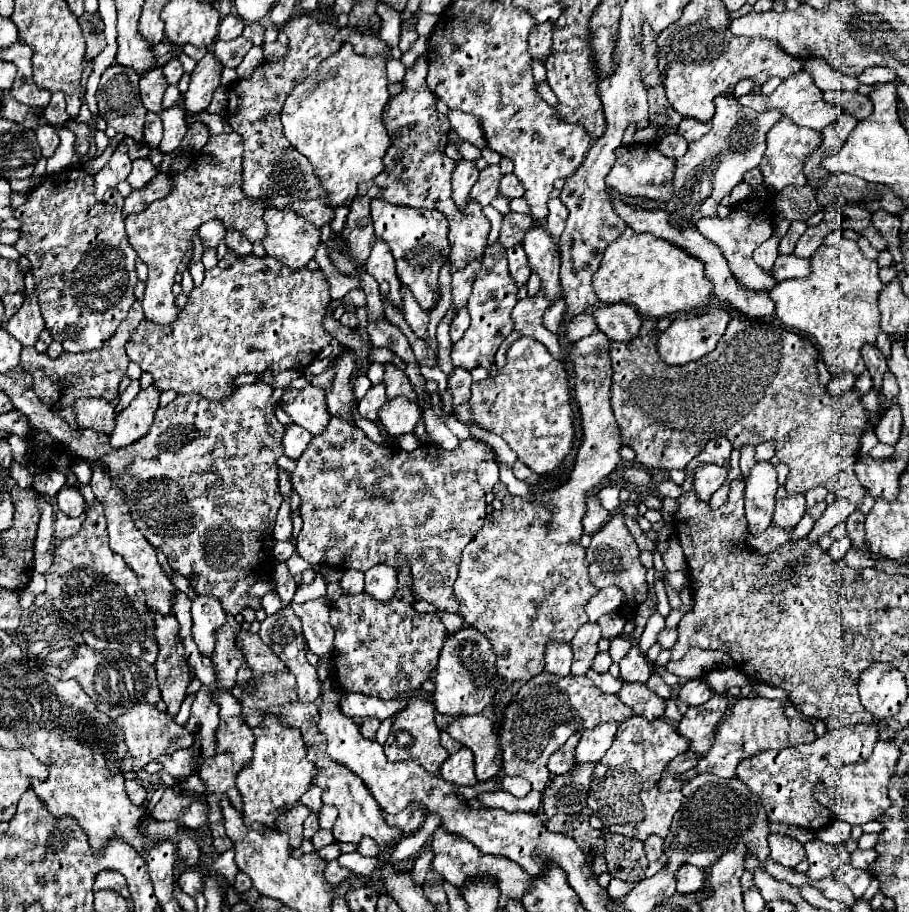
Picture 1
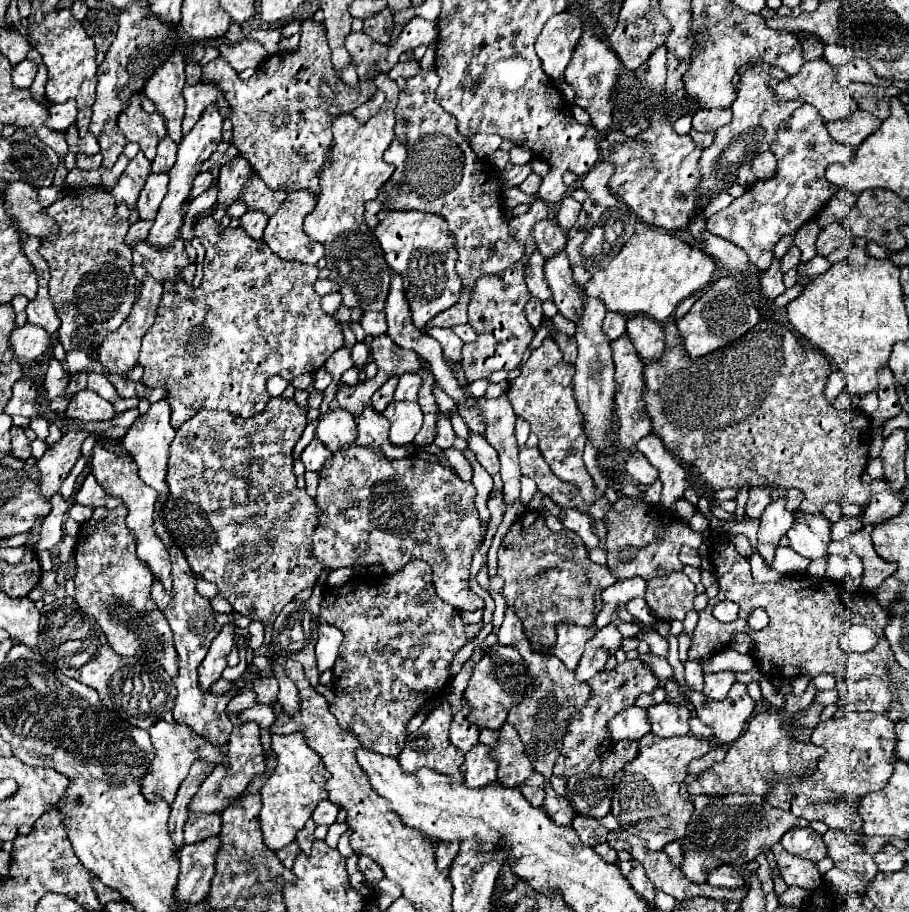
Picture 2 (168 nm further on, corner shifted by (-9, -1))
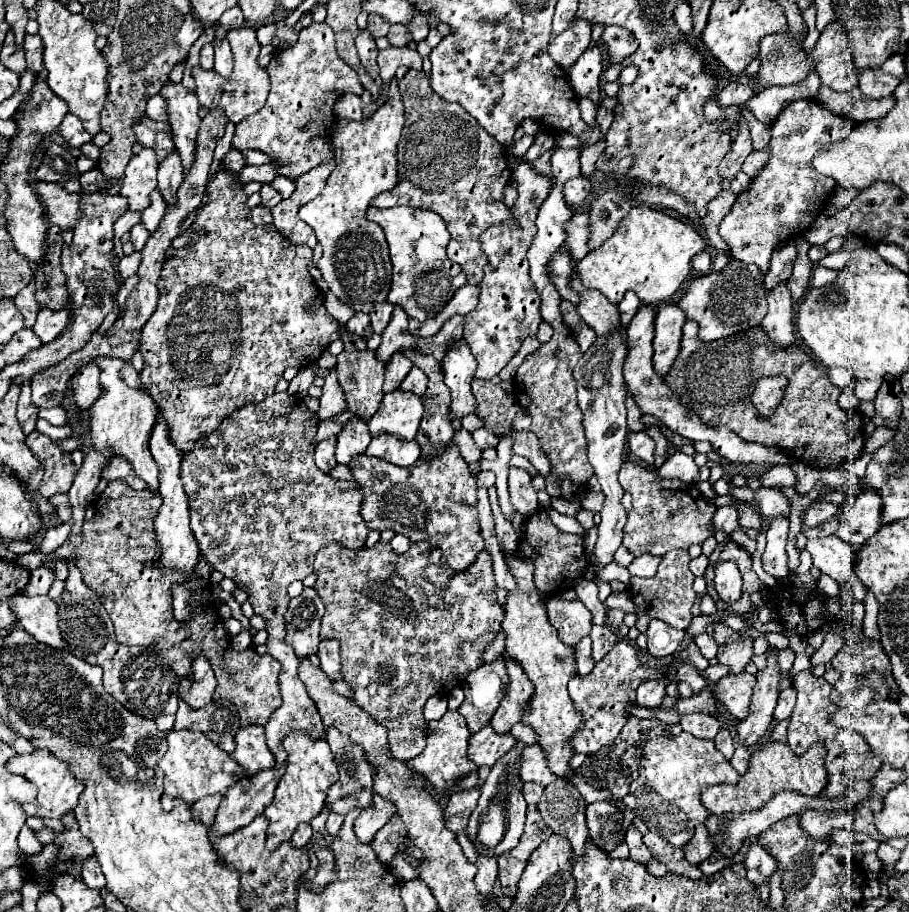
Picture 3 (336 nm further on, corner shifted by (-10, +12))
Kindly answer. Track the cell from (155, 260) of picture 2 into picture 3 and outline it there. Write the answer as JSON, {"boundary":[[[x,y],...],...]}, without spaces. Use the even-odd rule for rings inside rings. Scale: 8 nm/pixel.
{"boundary":[[[133,252],[131,256],[125,256],[119,260],[119,270],[121,270],[121,276],[123,280],[131,274],[137,272],[137,266],[139,266],[139,258],[141,258],[141,252]]]}

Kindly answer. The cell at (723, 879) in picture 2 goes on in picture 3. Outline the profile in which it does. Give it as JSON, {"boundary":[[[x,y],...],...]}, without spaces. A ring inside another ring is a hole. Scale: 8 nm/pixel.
{"boundary":[[[753,842],[749,846],[743,858],[743,866],[747,870],[747,878],[755,884],[761,884],[763,876],[771,876],[775,872],[775,860],[759,842]]]}

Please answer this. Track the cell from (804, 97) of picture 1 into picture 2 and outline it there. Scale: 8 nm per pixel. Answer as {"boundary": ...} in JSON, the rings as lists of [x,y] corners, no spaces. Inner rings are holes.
{"boundary":[[[822,57],[804,63],[802,71],[798,71],[798,75],[788,77],[786,81],[770,81],[770,87],[774,89],[774,93],[778,95],[778,99],[784,99],[784,101],[786,99],[802,99],[802,101],[814,105],[818,109],[820,117],[826,123],[848,117],[852,113],[852,107],[858,109],[858,105],[854,103],[854,99],[848,95],[848,89],[838,83],[834,67],[826,59],[822,59]]]}

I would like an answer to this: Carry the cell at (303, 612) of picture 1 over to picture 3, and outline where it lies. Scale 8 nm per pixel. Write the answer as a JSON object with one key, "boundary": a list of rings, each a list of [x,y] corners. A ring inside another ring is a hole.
{"boundary":[[[325,638],[319,644],[319,658],[321,658],[321,670],[333,678],[333,680],[341,680],[339,674],[339,640],[335,638]]]}

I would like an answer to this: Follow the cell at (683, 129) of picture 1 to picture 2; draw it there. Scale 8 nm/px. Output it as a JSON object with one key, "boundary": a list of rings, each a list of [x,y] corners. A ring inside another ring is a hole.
{"boundary":[[[700,109],[692,119],[692,127],[698,131],[716,131],[722,125],[726,125],[730,119],[732,119],[730,109],[716,109],[716,111]]]}

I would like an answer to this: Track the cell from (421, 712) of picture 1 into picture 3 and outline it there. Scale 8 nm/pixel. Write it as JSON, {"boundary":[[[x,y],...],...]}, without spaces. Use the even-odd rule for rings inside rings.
{"boundary":[[[447,710],[443,718],[439,720],[433,720],[429,722],[427,726],[427,746],[425,750],[417,756],[417,758],[411,758],[407,762],[407,766],[419,774],[423,774],[435,790],[439,790],[439,794],[443,794],[443,786],[447,786],[447,782],[453,782],[453,778],[459,774],[469,774],[475,766],[475,762],[471,762],[467,758],[467,740],[469,740],[471,732],[467,730],[465,726],[465,720],[461,718],[461,714],[457,710]]]}

